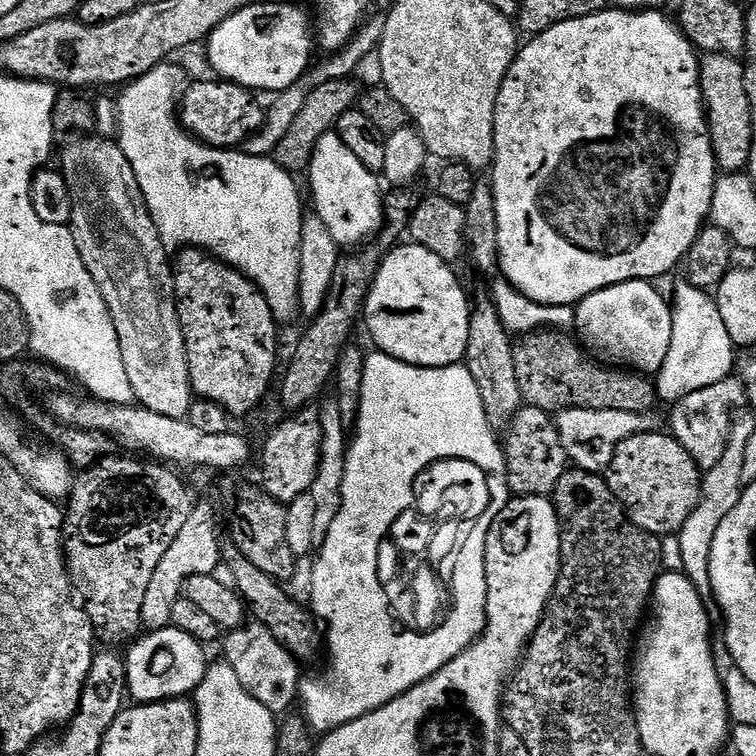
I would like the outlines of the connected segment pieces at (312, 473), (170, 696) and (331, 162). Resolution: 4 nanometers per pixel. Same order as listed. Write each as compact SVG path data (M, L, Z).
M315 407L301 408L289 415L268 436L264 444L264 457L260 464L264 467L262 487L282 505L289 505L294 498L311 493L312 483L318 474L320 465L320 447L322 446L322 426L320 413Z
M171 626L157 628L144 635L126 652L128 696L142 704L156 704L159 700L175 700L195 693L210 663L209 657L204 657L205 645L190 638L190 634Z
M335 131L327 132L316 143L306 179L312 183L312 200L316 203L315 215L320 216L322 222L326 222L326 230L334 234L336 244L360 246L371 241L381 231L384 223L384 196L382 191L380 192L381 181L377 173L366 170L366 166L358 162L358 157L349 150L346 142L342 142L342 138L336 136Z

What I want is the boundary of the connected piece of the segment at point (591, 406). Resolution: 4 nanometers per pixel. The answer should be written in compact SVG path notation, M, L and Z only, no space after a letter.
M537 330L525 335L524 340L514 347L514 366L518 374L518 390L522 390L524 404L540 407L542 411L559 414L577 408L578 410L630 410L631 412L650 412L658 404L653 381L647 375L631 370L617 370L597 362L584 351L583 347L564 330Z

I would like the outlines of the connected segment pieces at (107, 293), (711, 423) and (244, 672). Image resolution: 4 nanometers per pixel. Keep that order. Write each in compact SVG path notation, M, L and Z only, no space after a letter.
M92 134L87 138L69 139L58 163L72 195L70 227L74 234L74 246L78 246L78 254L82 254L86 270L90 270L90 278L94 278L98 290L102 290L114 330L118 330L118 346L122 346L122 363L126 366L126 375L130 377L130 386L134 386L135 403L154 414L183 420L192 409L194 393L176 309L174 264L170 256L168 260L170 252L158 234L158 226L154 226L154 218L150 218L138 178L134 178L134 166L130 166L115 139L99 140L98 137Z
M735 375L727 376L722 382L714 382L714 386L706 386L706 390L698 390L686 398L675 401L671 435L676 437L676 441L690 455L697 458L705 456L708 462L718 461L728 445L728 435L732 433L732 421L741 411L739 408L745 407L745 404L746 390L743 382Z
M248 622L243 628L233 628L223 637L223 644L223 659L234 666L238 682L242 682L248 693L258 698L258 702L262 702L262 706L266 706L266 710L273 714L288 714L293 711L292 703L297 703L302 683L301 665L290 654L290 650L286 650L286 646L282 646L282 642L278 642L278 638L274 638L274 634L266 630L266 626Z

